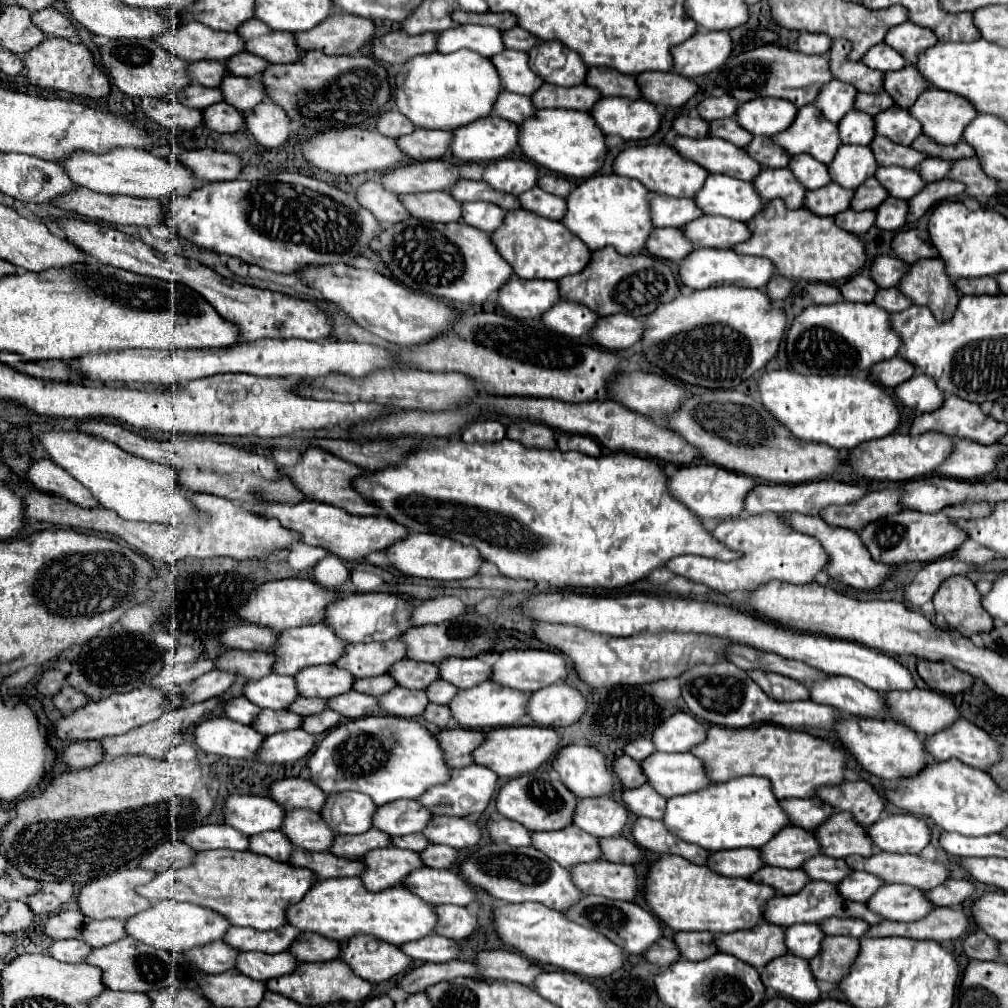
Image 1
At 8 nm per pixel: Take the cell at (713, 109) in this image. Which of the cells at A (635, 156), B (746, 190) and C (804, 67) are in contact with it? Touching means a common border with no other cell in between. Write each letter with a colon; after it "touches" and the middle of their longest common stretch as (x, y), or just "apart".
A: apart
B: apart
C: touches (731, 96)

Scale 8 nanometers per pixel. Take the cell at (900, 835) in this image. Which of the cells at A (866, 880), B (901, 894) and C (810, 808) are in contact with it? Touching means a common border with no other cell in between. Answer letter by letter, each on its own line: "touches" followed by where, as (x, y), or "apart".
A: apart
B: apart
C: apart

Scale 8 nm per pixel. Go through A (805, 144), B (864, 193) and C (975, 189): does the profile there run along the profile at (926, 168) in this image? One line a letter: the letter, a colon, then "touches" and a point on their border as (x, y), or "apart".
A: apart
B: apart
C: touches (948, 171)

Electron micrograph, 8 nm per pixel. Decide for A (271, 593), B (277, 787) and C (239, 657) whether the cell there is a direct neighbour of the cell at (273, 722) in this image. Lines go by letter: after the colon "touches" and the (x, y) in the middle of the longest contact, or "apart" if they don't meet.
A: apart
B: apart
C: apart

